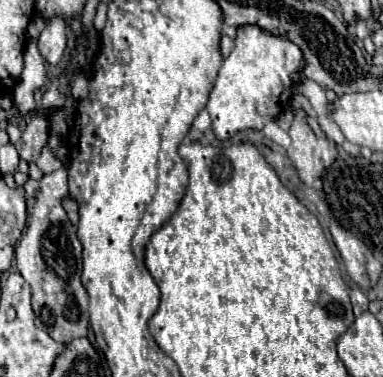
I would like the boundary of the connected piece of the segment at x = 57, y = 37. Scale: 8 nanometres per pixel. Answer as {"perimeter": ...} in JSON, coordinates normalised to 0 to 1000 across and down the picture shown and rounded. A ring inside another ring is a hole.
{"perimeter":[[[133,45],[117,50],[117,77],[102,98],[102,130],[123,167],[154,167],[164,151],[164,135],[175,125],[175,61],[164,45]]]}

